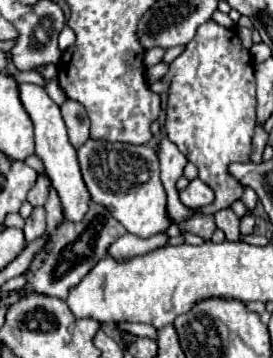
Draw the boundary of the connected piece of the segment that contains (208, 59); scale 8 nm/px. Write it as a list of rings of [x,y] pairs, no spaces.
[[[206,21],[198,27],[196,37],[186,51],[172,61],[164,77],[170,81],[166,107],[166,135],[198,167],[198,177],[212,187],[212,205],[196,209],[196,213],[178,223],[180,231],[194,233],[208,241],[216,229],[214,213],[230,207],[244,193],[244,185],[228,173],[232,163],[248,163],[252,153],[252,135],[256,125],[256,79],[248,49],[242,47],[238,35]]]

